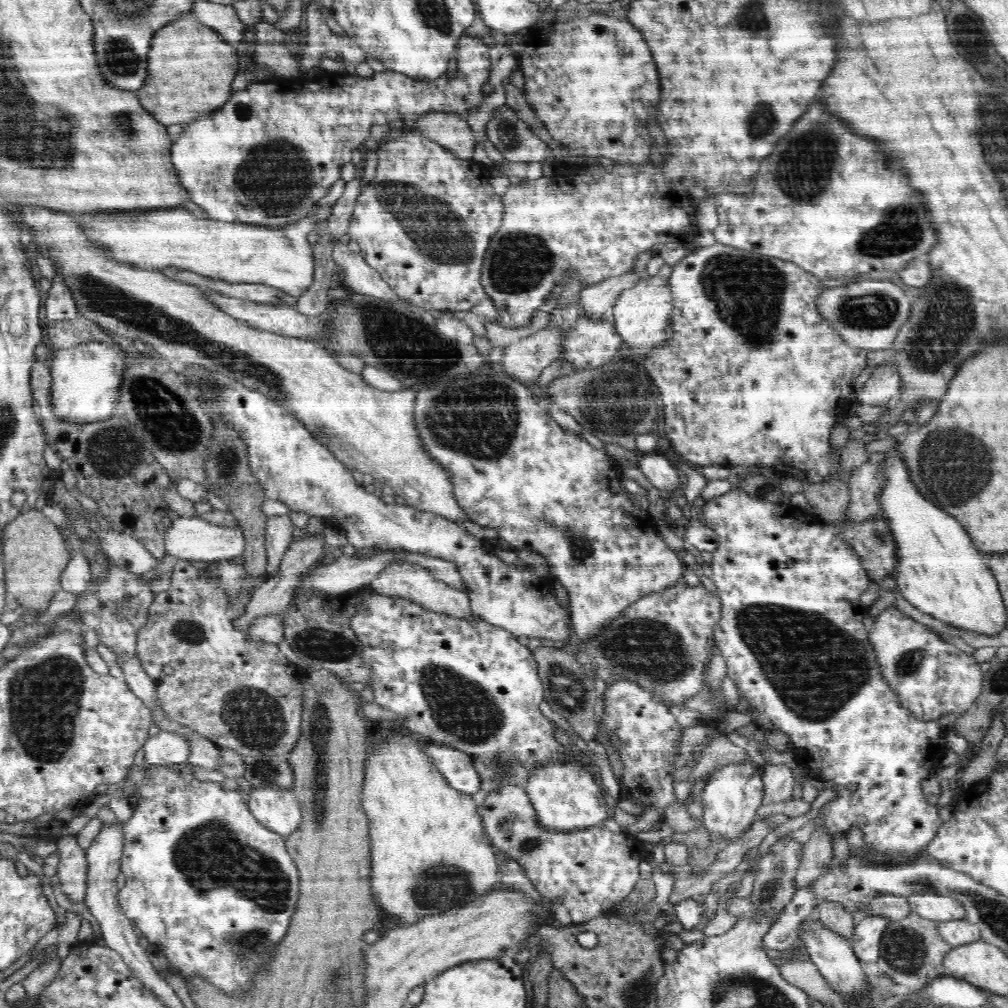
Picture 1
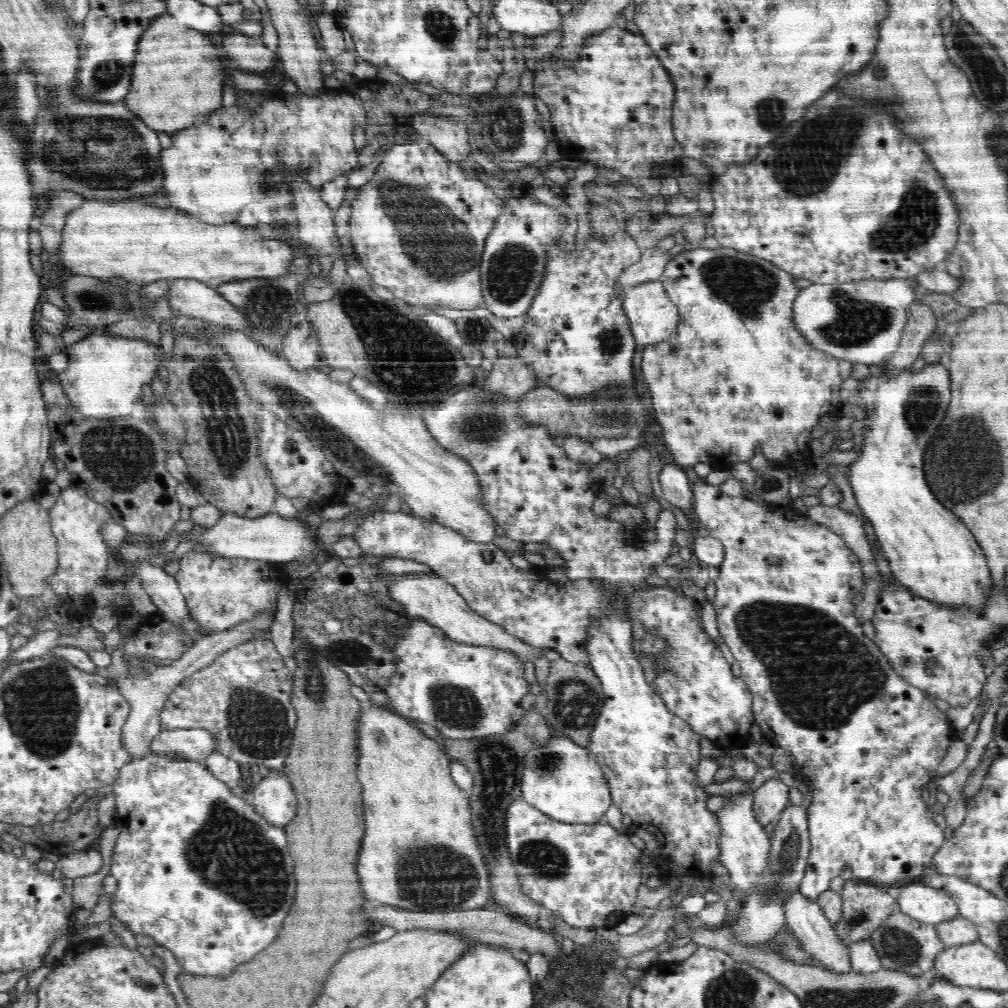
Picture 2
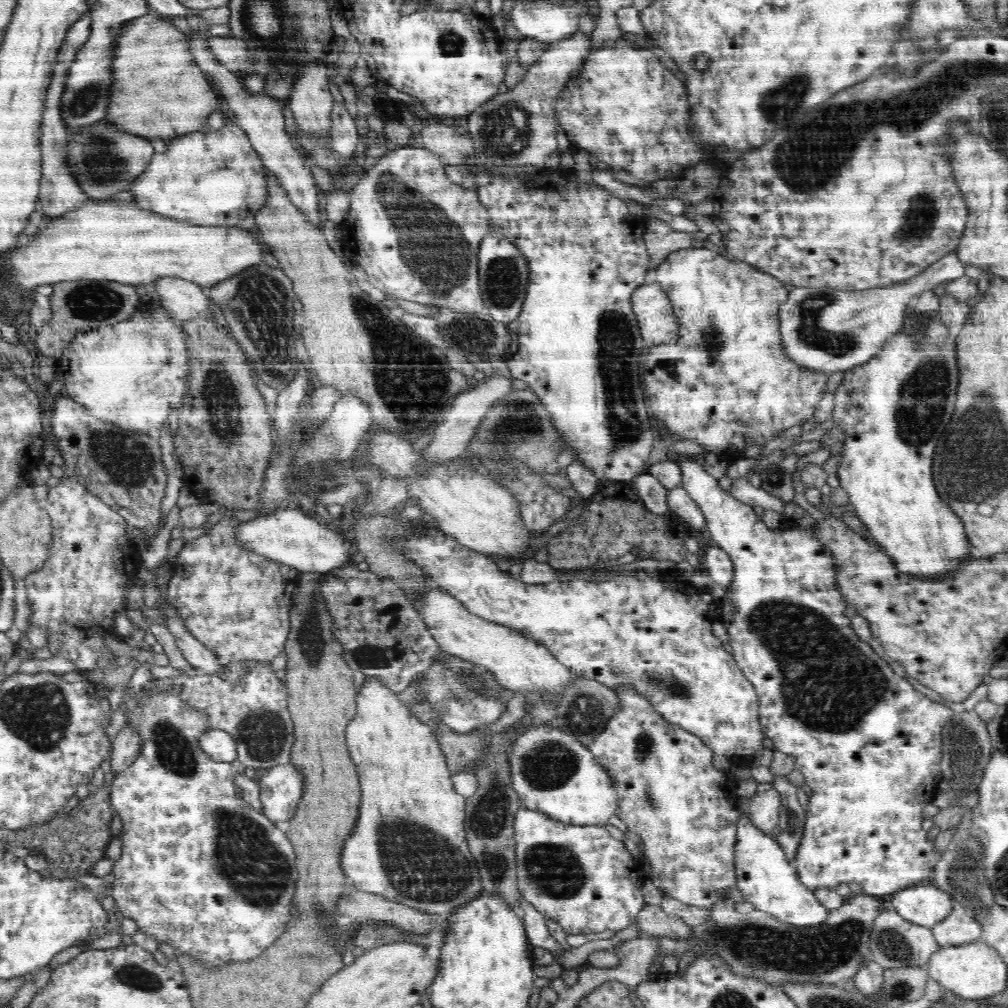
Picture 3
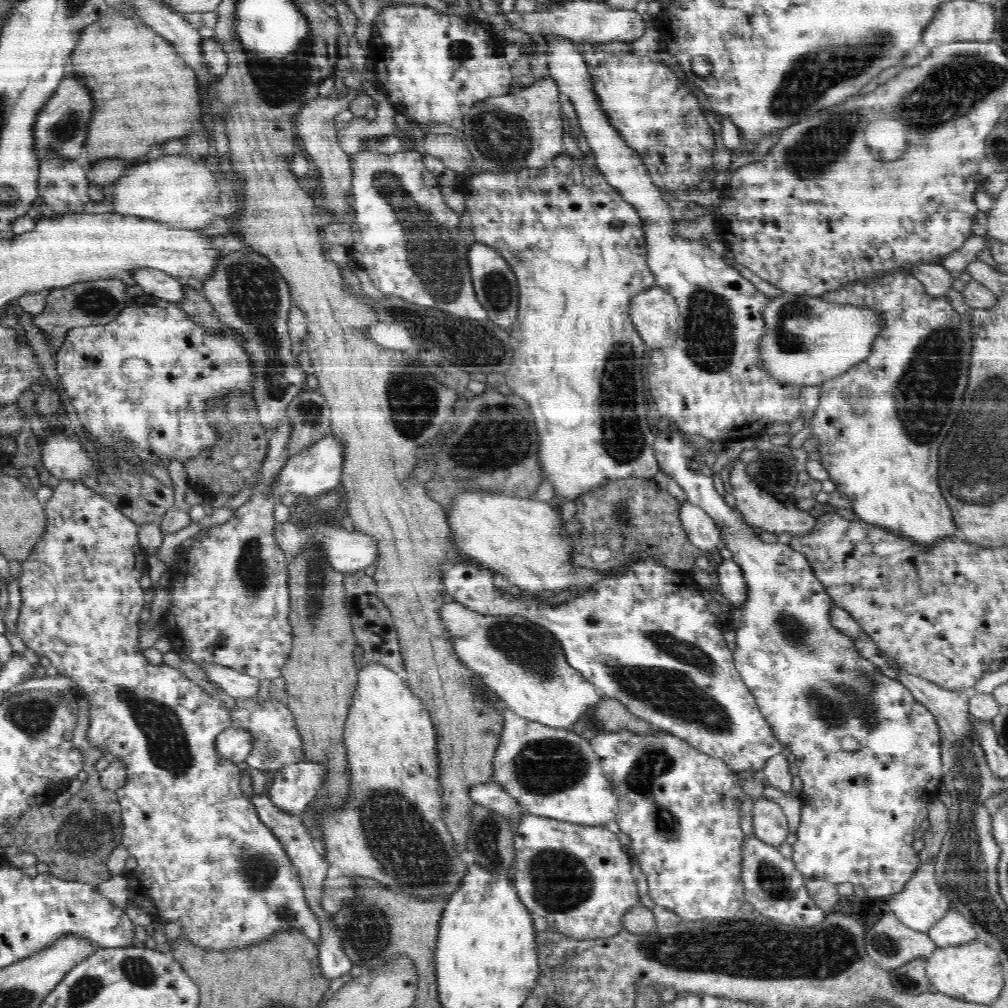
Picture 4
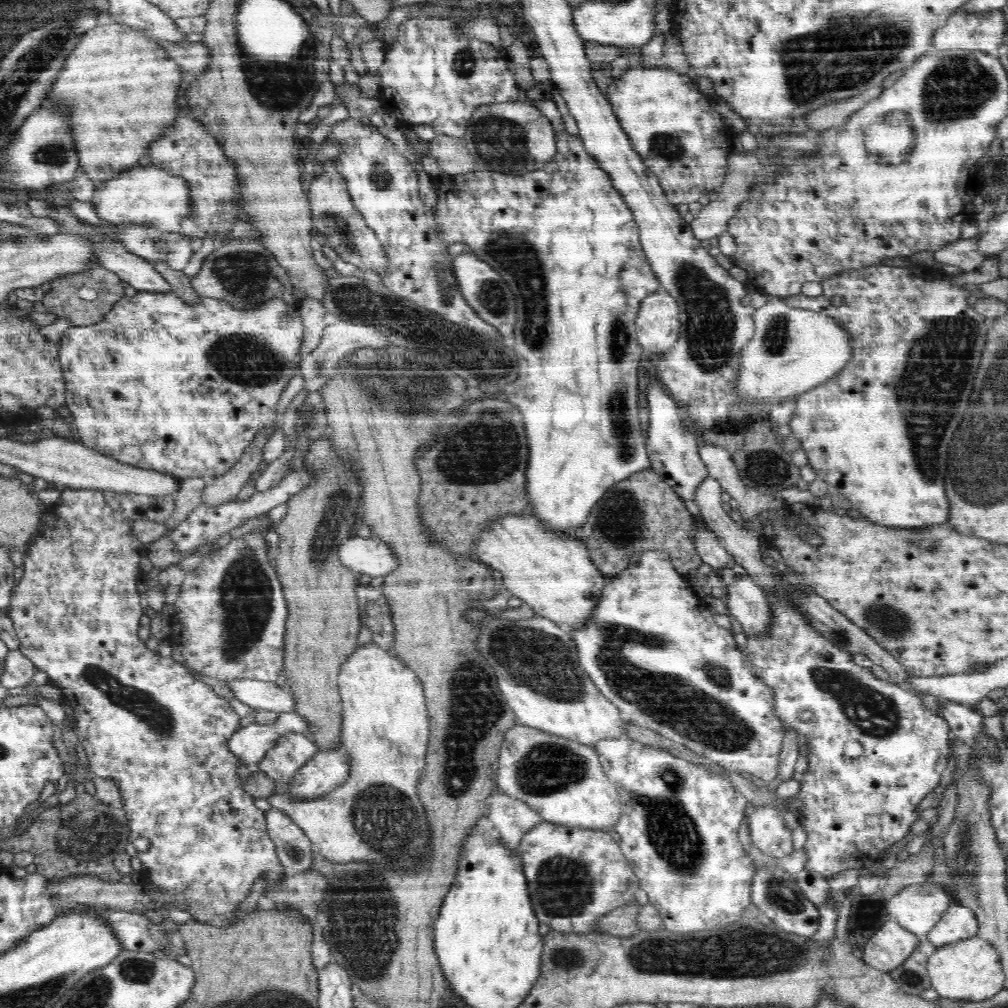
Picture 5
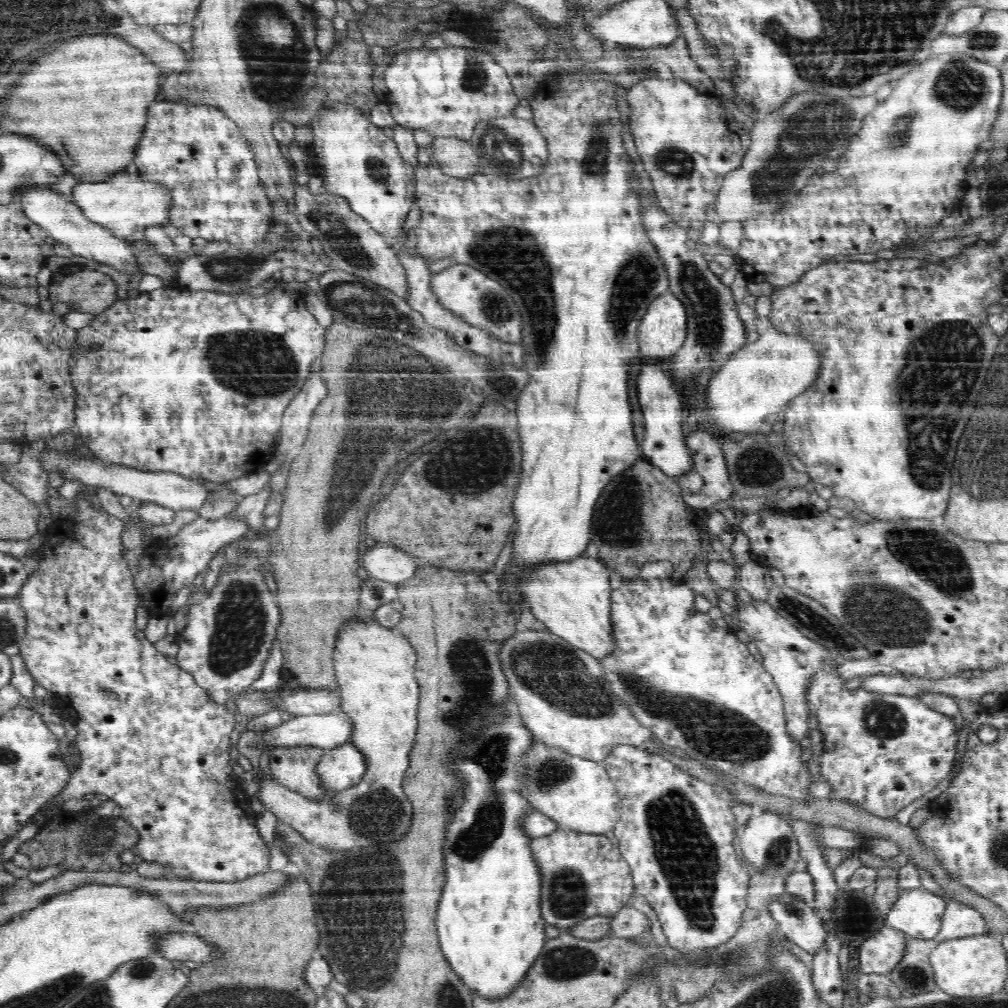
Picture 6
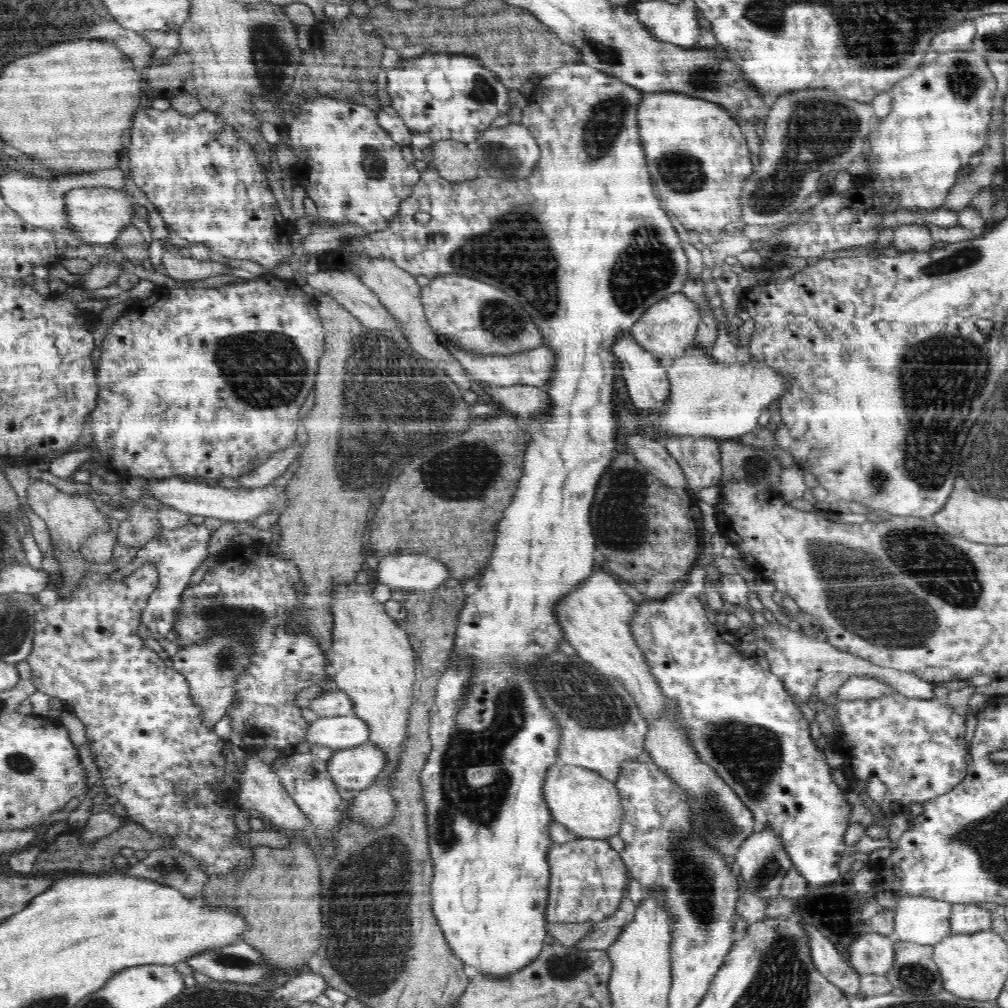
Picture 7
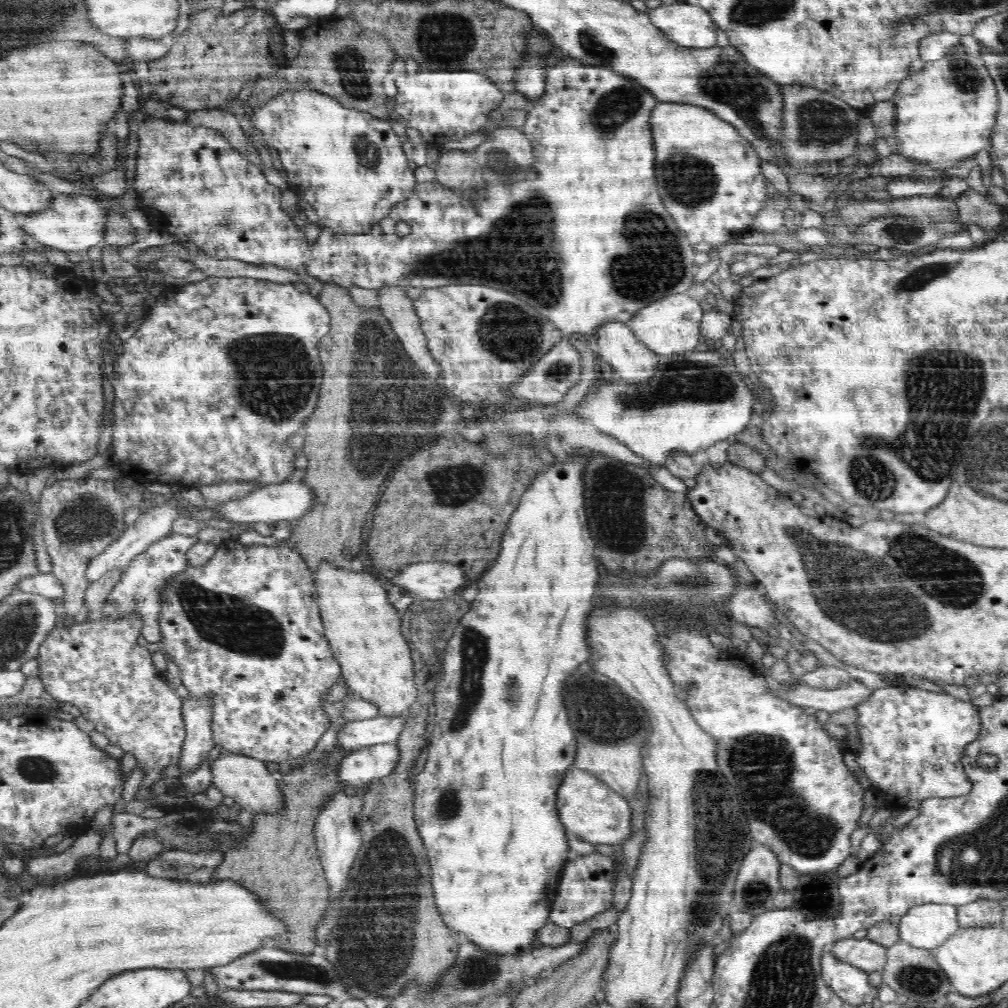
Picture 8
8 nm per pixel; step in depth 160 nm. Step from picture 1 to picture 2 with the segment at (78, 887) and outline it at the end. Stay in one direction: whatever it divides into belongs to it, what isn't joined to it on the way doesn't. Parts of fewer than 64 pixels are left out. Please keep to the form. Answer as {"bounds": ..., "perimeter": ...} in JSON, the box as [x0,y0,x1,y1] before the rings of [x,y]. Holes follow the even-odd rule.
{"bounds":[54,850,102,883],"perimeter":[[[76,850],[70,854],[58,855],[54,858],[66,876],[68,883],[71,883],[75,878],[96,874],[102,868],[102,855],[99,850]]]}

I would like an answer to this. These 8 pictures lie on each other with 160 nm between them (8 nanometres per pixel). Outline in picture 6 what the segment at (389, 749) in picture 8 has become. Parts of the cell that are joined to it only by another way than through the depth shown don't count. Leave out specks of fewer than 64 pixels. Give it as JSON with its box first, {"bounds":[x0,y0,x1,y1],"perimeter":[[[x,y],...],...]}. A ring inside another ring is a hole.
{"bounds":[316,742,367,792],"perimeter":[[[348,742],[326,751],[316,766],[324,790],[342,792],[363,779],[367,765],[364,756]]]}

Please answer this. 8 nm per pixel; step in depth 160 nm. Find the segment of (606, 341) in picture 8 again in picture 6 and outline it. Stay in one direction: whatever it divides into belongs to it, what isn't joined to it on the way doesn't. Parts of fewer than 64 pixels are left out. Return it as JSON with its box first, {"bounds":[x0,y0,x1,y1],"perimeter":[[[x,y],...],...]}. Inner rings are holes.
{"bounds":[636,364,692,478],"perimeter":[[[644,364],[636,380],[636,390],[646,430],[641,445],[644,457],[672,478],[692,471],[692,459],[685,443],[686,437],[682,433],[682,416],[686,414],[686,410],[680,400],[680,389],[666,372],[666,368]]]}

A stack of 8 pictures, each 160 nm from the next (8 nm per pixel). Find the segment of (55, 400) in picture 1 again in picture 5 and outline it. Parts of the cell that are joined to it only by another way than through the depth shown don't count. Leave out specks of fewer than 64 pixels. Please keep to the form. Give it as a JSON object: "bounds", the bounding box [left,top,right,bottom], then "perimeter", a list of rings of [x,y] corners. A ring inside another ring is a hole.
{"bounds":[59,291,304,481],"perimeter":[[[137,291],[135,296],[124,296],[100,319],[100,322],[88,326],[71,326],[59,340],[59,359],[66,381],[66,416],[71,417],[76,424],[82,443],[121,463],[149,471],[168,473],[179,480],[202,477],[211,481],[218,478],[226,474],[242,458],[244,450],[252,444],[256,434],[276,420],[276,407],[280,402],[280,396],[286,390],[288,382],[294,378],[296,368],[301,366],[303,359],[303,355],[300,355],[300,346],[304,342],[304,322],[298,311],[299,306],[300,302],[291,305],[281,296],[269,298],[255,307],[244,310],[232,307],[224,300],[208,297],[200,297],[194,304],[185,303],[179,296],[170,292]]]}

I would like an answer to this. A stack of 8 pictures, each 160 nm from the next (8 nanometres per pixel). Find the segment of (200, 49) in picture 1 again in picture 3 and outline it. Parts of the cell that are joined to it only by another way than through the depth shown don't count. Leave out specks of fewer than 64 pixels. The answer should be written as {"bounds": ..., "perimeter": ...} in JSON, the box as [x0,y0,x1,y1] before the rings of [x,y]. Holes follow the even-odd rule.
{"bounds":[104,14,218,140],"perimeter":[[[146,14],[127,22],[115,42],[112,96],[104,118],[108,124],[114,124],[120,132],[162,140],[206,126],[207,119],[216,111],[218,100],[204,72],[194,64],[182,31],[162,17]],[[156,84],[156,102],[152,102],[152,96],[138,94],[144,92],[140,88]]]}

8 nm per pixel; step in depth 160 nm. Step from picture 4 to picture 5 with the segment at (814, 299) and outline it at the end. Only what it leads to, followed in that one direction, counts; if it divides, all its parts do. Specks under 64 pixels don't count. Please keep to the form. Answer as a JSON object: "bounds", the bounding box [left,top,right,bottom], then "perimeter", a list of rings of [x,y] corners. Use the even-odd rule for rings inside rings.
{"bounds":[735,295,852,415],"perimeter":[[[769,295],[767,296],[766,304],[759,309],[756,309],[753,316],[755,331],[752,340],[747,342],[747,345],[741,352],[740,370],[735,382],[735,395],[743,400],[743,406],[745,406],[743,412],[745,412],[745,414],[762,412],[762,414],[765,415],[765,413],[770,411],[772,405],[778,404],[784,399],[795,399],[797,395],[822,384],[825,380],[834,376],[840,369],[843,369],[844,366],[846,366],[846,363],[852,358],[851,338],[849,337],[849,334],[840,325],[836,325],[836,321],[832,319],[832,316],[826,316],[824,312],[812,312],[807,308],[792,308],[785,303],[784,297]]]}

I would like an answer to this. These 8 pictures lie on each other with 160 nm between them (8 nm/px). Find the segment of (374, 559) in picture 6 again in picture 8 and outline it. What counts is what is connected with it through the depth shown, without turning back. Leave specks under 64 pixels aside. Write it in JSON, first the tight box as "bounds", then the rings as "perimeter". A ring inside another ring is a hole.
{"bounds":[392,561,466,600],"perimeter":[[[439,561],[410,564],[392,579],[406,592],[426,600],[456,596],[466,584],[466,575],[460,566]]]}

